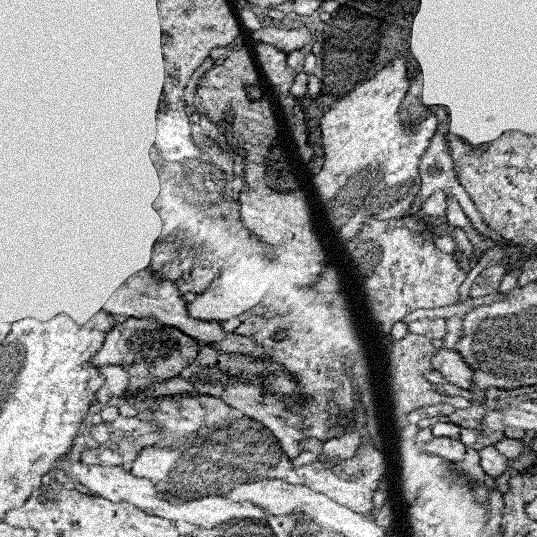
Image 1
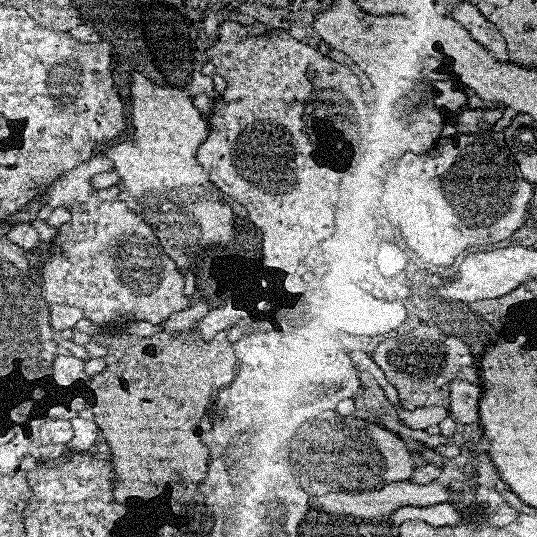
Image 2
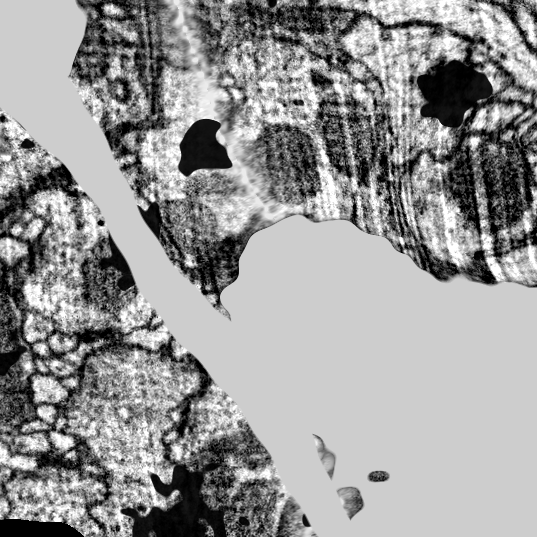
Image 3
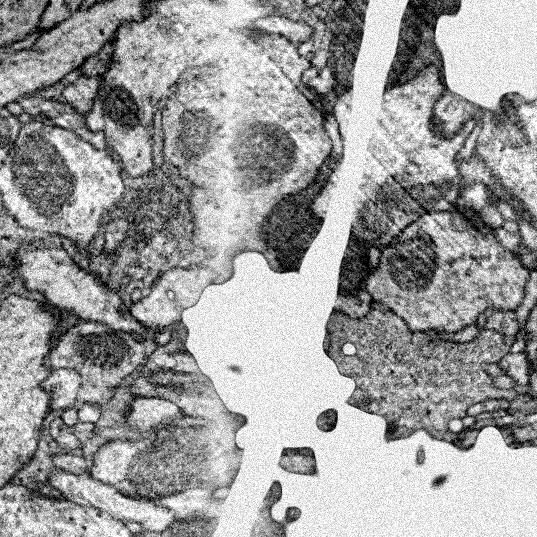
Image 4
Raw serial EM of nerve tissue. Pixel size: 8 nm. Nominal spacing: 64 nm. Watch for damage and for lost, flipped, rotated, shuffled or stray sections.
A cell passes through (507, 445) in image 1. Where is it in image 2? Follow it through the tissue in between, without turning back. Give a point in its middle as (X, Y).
(3, 460)

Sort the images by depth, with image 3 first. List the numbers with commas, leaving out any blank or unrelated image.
3, 2, 4, 1

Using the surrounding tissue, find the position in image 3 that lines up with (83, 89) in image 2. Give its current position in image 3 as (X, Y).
(105, 67)

